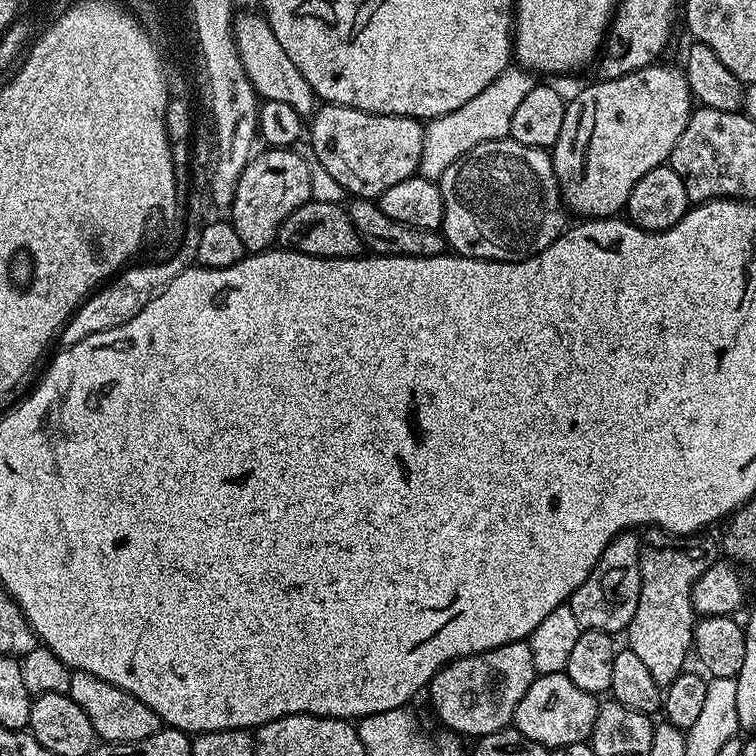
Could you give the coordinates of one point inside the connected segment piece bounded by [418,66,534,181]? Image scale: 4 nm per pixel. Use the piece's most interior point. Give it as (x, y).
(487, 117)

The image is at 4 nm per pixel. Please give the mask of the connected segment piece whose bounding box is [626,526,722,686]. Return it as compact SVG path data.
M655 526L643 533L640 549L642 586L638 594L638 610L626 629L626 646L638 654L639 660L654 674L654 680L666 686L685 671L688 654L693 651L693 629L697 624L692 609L694 582L712 564L717 563L722 548L708 534L675 536Z

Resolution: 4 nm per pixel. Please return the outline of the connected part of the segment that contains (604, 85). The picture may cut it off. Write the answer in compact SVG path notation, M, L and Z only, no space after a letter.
M664 62L639 68L625 76L597 81L597 84L586 85L573 100L567 101L562 134L558 134L558 142L550 149L563 203L569 209L572 207L580 218L612 218L623 213L634 186L671 157L694 111L694 97L683 71L679 67L667 68Z

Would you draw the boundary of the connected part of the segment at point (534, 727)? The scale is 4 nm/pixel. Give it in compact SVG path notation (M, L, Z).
M567 671L537 675L530 690L522 694L522 702L518 702L512 715L512 724L522 734L526 734L526 738L543 744L549 750L558 746L570 746L570 742L582 742L591 737L601 707L596 700L593 693L574 686Z

